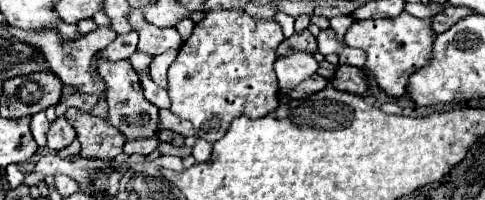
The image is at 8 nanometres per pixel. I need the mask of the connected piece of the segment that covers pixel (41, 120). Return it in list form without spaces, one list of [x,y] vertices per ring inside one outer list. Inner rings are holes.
[[[44,111],[32,117],[32,123],[30,123],[30,127],[32,127],[32,135],[34,135],[34,139],[36,143],[38,143],[38,147],[46,147],[46,135],[48,133],[48,127],[50,127],[50,123],[48,123],[48,119],[46,119]]]

